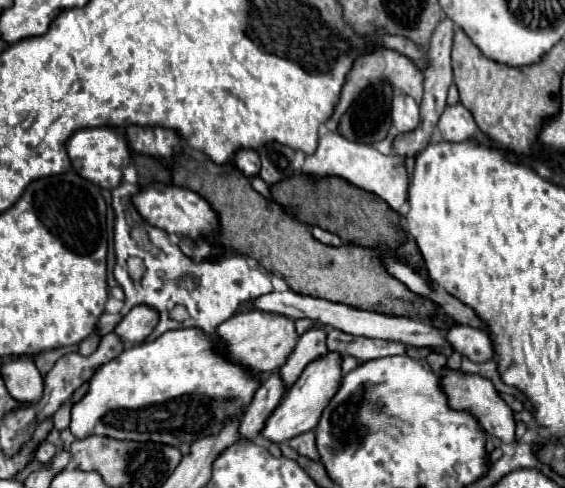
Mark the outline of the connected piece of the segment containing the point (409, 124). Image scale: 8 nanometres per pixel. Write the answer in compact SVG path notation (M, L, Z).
M398 93L392 101L392 123L400 133L410 133L420 123L418 103L404 93Z

